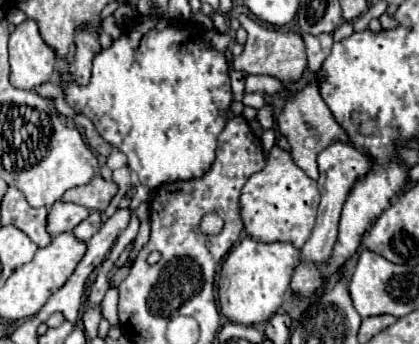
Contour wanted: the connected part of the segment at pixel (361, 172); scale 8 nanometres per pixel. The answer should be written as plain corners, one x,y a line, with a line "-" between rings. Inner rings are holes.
334,141
318,153
318,169
320,169
318,189
322,195
322,201
318,207
318,221
316,221
316,227
314,227
310,239
306,241
306,245
300,251
300,259
312,261
312,263
322,263
330,257
336,235
338,235
338,221
340,221
342,205
344,205
352,185
370,171
370,159
362,151
358,151
356,147
342,143
342,141

